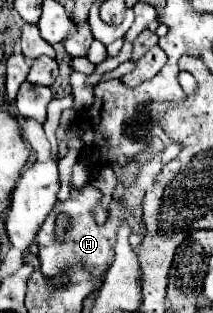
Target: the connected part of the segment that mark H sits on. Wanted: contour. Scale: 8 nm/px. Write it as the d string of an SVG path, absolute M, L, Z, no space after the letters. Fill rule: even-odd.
M91 183L83 185L81 189L71 189L71 195L65 199L65 201L57 201L53 211L47 215L45 223L41 225L39 233L37 233L37 247L39 247L39 263L41 263L41 273L45 277L55 277L59 273L65 273L71 265L83 265L87 269L91 269L91 273L105 273L111 263L113 263L113 247L115 247L115 241L117 241L117 233L119 233L119 227L121 225L129 225L133 233L139 233L139 225L131 223L129 221L129 209L125 207L125 203L119 199L119 197L113 197L111 203L109 203L109 217L105 221L105 225L99 225L93 217L93 211L95 207L99 205L103 193L99 189L95 189ZM59 213L67 213L71 217L71 231L65 233L67 239L63 241L57 241L53 231L55 231L55 219Z

